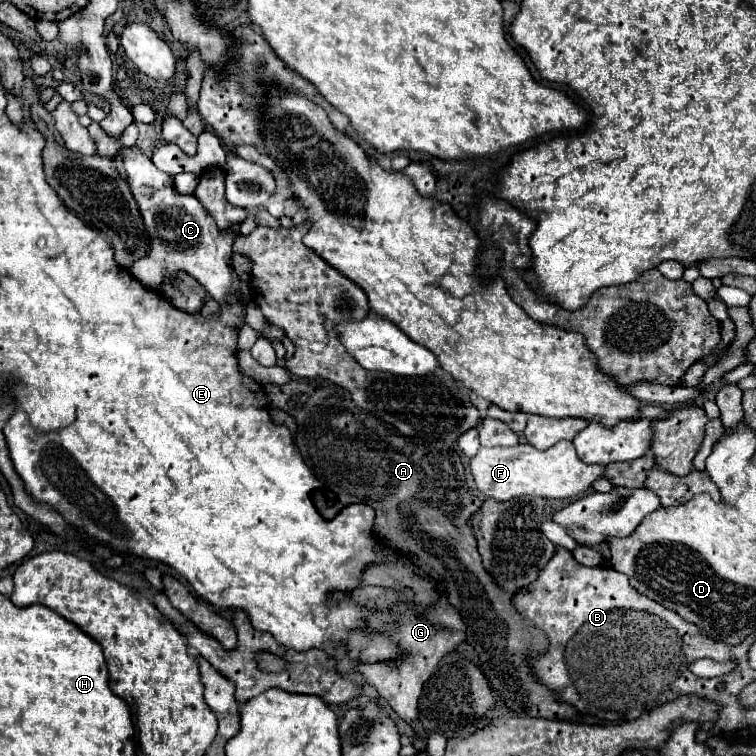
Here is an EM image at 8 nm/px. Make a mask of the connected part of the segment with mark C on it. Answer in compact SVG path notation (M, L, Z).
M123 148L121 150L121 156L123 156L123 164L125 164L125 172L127 172L127 180L129 180L129 186L131 186L131 192L133 196L137 198L137 204L139 204L139 210L141 210L141 216L145 220L145 226L147 226L147 234L151 238L151 252L149 256L141 258L139 262L135 262L131 266L131 274L147 288L153 288L157 290L163 282L163 278L167 276L173 276L177 270L185 270L189 274L193 274L205 288L207 292L221 304L227 302L227 296L231 292L237 294L239 302L247 304L251 300L251 288L249 282L243 282L239 276L233 270L233 252L231 252L231 242L233 242L233 236L235 236L235 230L233 234L229 232L223 232L223 230L217 230L215 228L215 222L209 218L209 214L205 214L205 208L195 200L195 196L179 196L175 194L175 186L173 186L173 180L171 176L163 174L161 170L157 170L157 166L153 164L151 158L147 158L145 154L141 154L137 148Z

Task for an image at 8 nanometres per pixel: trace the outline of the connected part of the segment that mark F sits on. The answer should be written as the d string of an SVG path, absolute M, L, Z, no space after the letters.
M561 440L547 450L537 450L531 444L517 444L513 448L481 448L471 460L471 474L477 488L495 500L511 500L515 496L543 496L543 498L577 498L585 494L593 482L605 476L605 466L585 464L577 458L571 440Z

